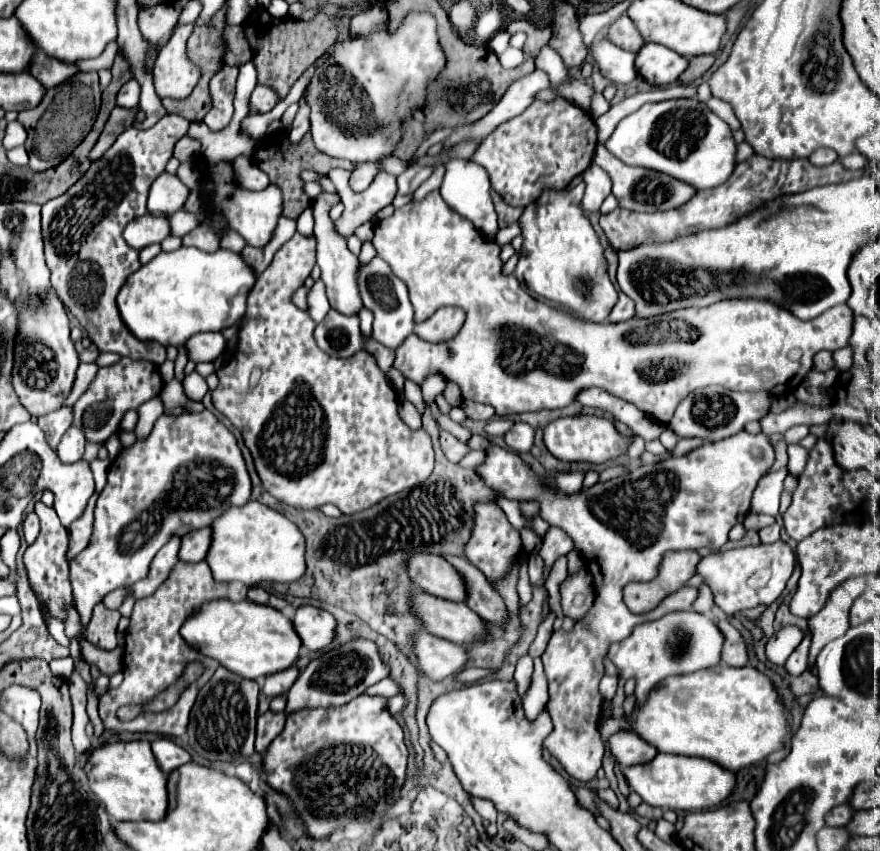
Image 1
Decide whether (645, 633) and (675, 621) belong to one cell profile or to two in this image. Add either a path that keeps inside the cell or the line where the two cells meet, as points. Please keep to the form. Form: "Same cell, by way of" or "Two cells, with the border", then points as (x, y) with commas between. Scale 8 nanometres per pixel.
Same cell, by way of (655, 636)

